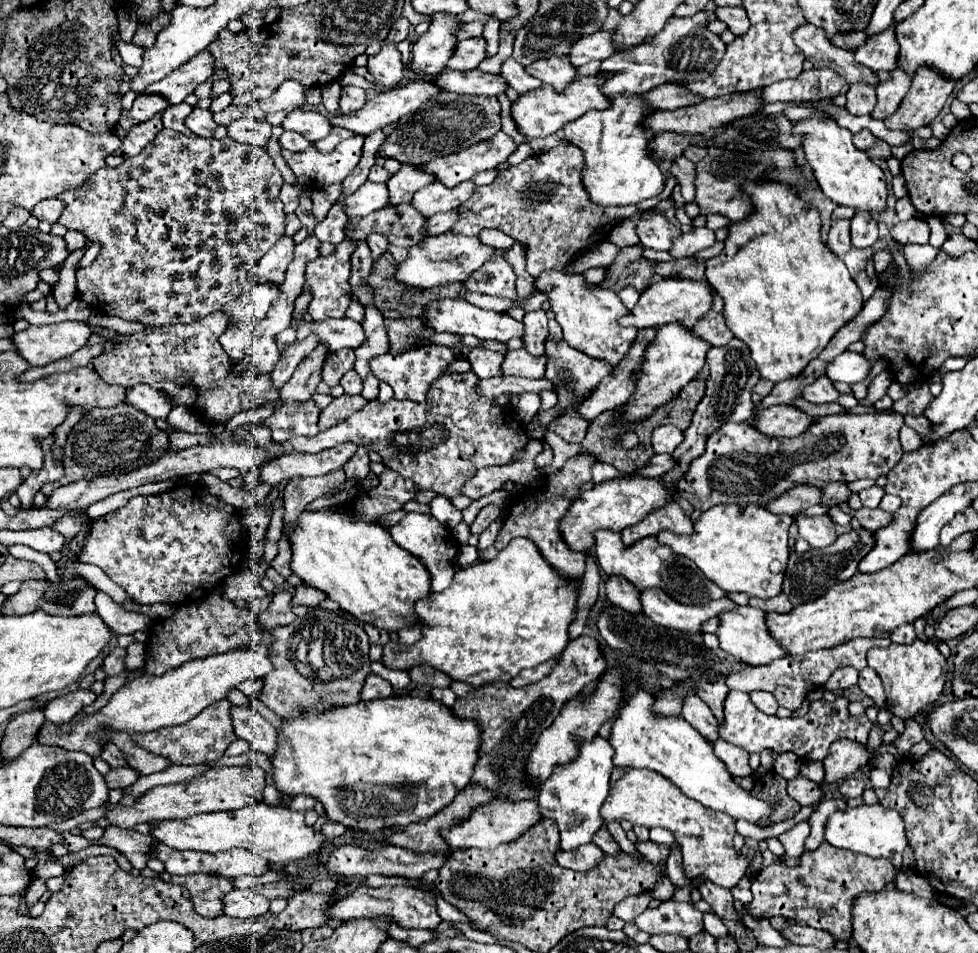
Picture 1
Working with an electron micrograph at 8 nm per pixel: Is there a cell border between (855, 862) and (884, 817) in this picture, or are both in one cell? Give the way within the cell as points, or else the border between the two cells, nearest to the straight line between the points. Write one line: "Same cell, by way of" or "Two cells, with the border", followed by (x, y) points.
Two cells, with the border (825, 841), (828, 841), (836, 848), (865, 854), (872, 858), (891, 860), (897, 875)

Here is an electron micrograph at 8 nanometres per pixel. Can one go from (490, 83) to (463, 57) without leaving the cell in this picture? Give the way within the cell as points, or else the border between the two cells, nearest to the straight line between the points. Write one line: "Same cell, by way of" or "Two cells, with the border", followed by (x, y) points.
Two cells, with the border (447, 69), (457, 70), (458, 72), (467, 72), (468, 70), (477, 69)

